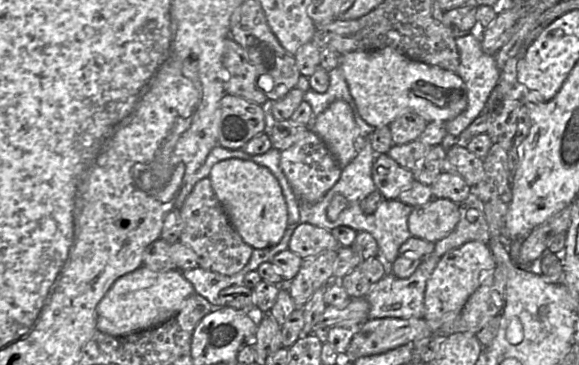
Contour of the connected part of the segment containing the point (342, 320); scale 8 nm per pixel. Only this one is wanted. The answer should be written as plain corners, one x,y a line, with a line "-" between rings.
365,297
351,298
346,307
339,309
326,305
317,324
326,327
360,326
368,319
369,303

